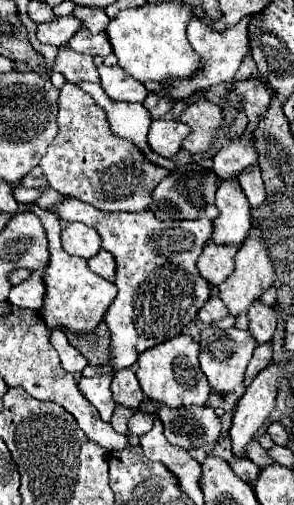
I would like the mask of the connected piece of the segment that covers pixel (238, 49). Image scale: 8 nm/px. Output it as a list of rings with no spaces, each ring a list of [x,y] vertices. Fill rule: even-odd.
[[[244,17],[244,21],[238,21],[238,25],[234,25],[232,29],[224,31],[224,33],[216,33],[212,31],[206,23],[202,21],[192,21],[188,25],[188,41],[192,43],[192,47],[202,55],[202,61],[204,61],[204,69],[200,73],[196,73],[196,77],[190,77],[186,81],[170,81],[172,89],[166,91],[164,95],[166,97],[172,97],[174,101],[180,101],[180,99],[188,99],[192,93],[198,93],[198,91],[204,91],[208,87],[214,87],[218,83],[232,83],[234,79],[234,73],[238,71],[244,55],[248,53],[248,19]]]

